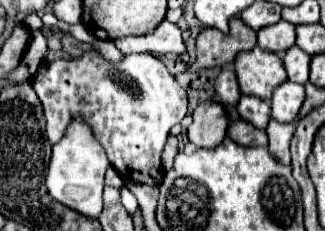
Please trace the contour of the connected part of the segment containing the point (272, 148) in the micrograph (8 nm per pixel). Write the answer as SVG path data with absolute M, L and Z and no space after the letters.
M275 119L269 121L267 125L267 135L269 135L269 153L283 165L291 165L291 157L289 157L289 143L295 131L295 123L279 123Z

